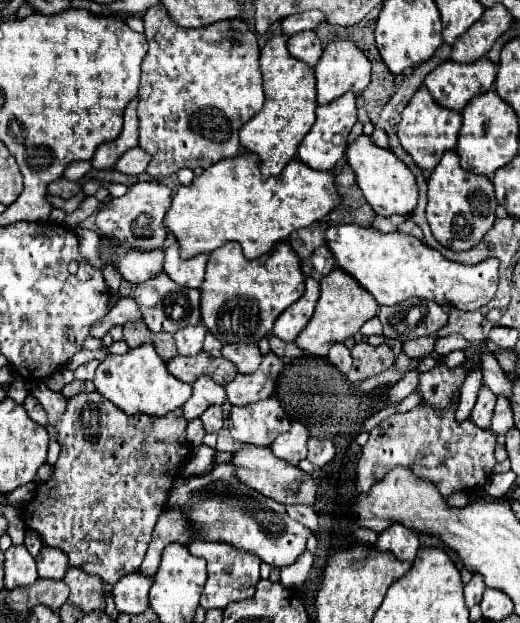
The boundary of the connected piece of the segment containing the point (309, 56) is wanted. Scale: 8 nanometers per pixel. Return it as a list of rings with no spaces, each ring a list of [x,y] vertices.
[[[304,30],[304,32],[298,32],[298,34],[292,34],[288,36],[288,52],[306,62],[308,66],[316,66],[318,58],[322,56],[322,42],[318,40],[318,36],[314,34],[314,30]]]

